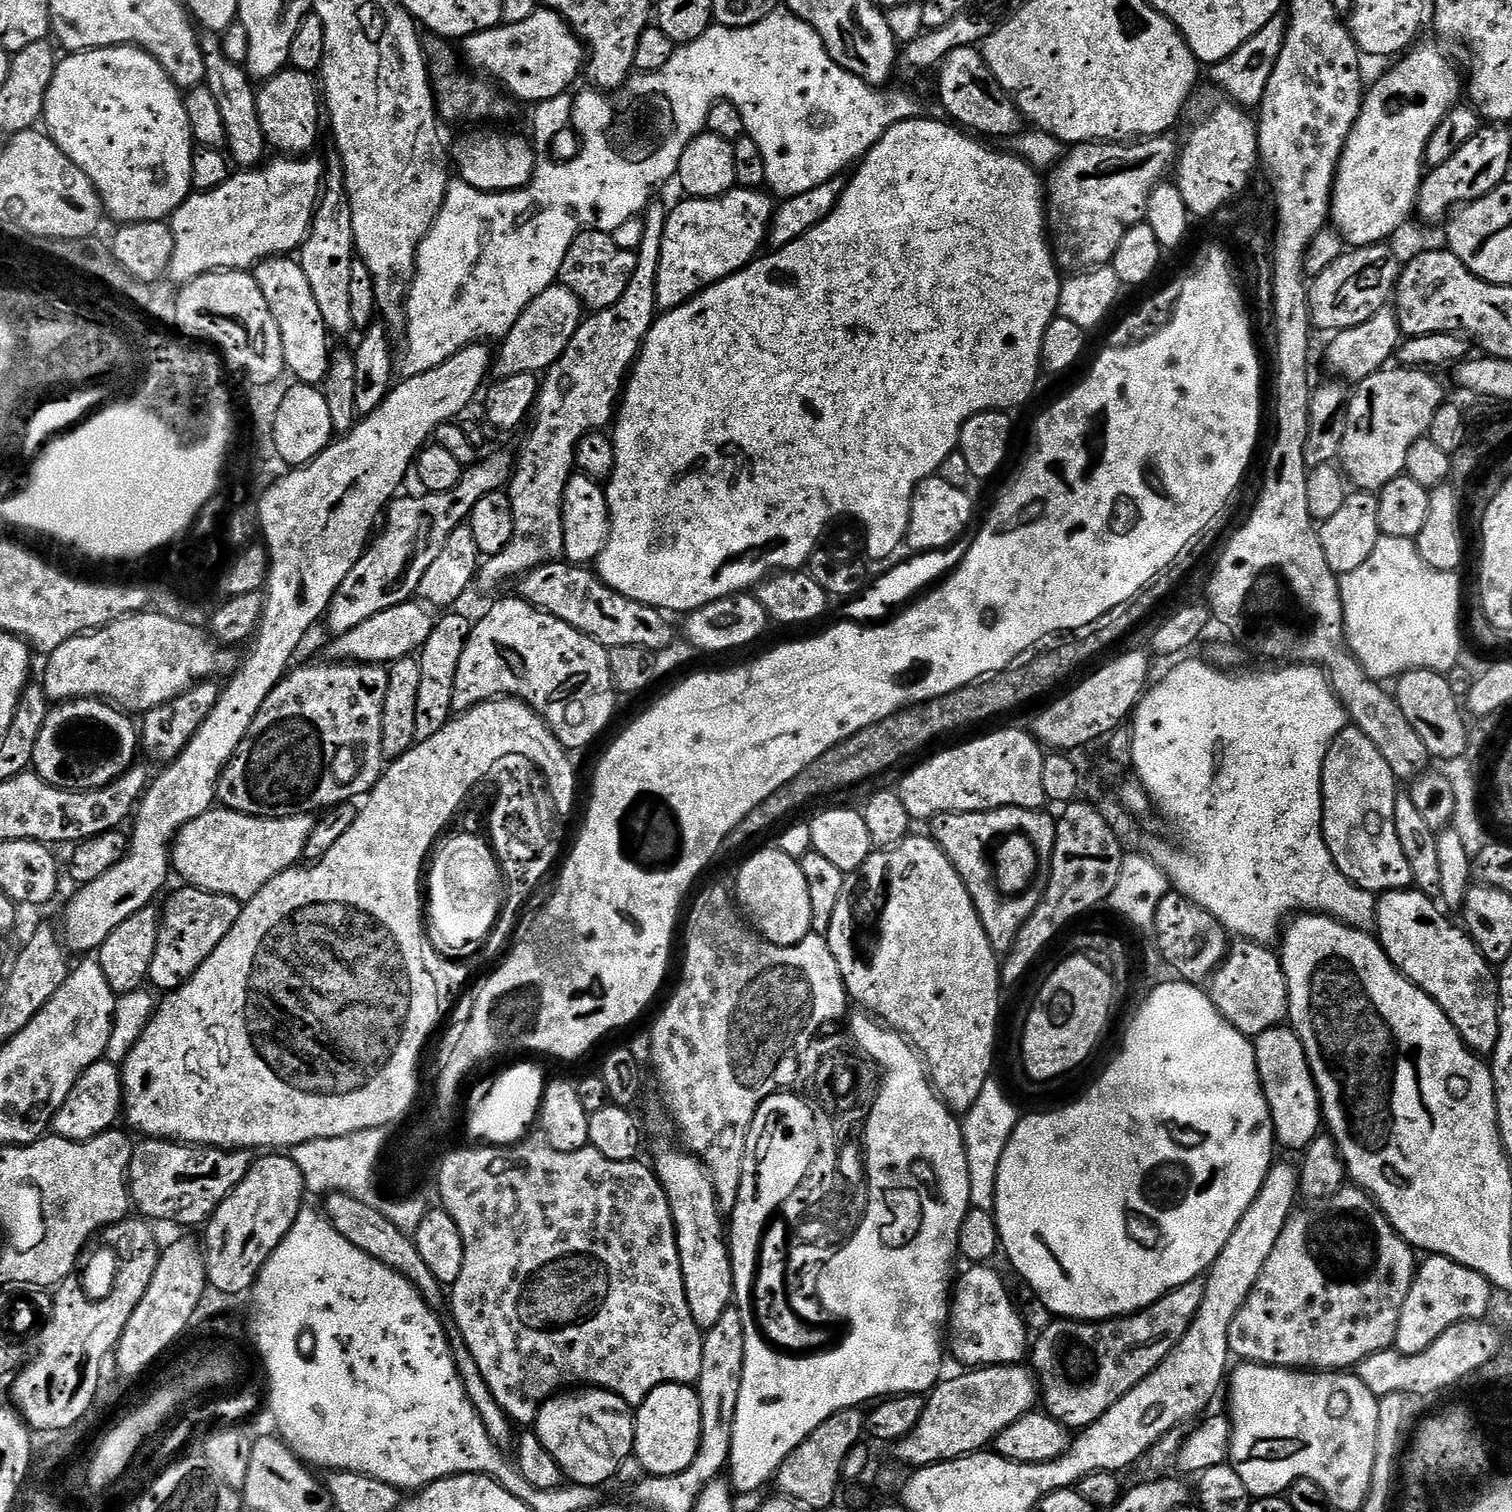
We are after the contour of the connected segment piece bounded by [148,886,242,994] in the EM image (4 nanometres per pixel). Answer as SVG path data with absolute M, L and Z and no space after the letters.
M191 886L181 887L181 892L176 892L168 900L168 905L162 908L160 918L160 933L154 950L154 958L150 962L148 980L156 988L161 988L161 993L167 994L176 991L185 984L202 962L210 958L210 954L230 934L234 922L238 922L241 901L204 892L200 888Z

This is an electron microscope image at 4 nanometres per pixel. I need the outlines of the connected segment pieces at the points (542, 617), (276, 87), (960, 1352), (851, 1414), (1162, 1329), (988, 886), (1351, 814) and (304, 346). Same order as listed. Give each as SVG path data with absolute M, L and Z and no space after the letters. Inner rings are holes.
M513 598L513 600L500 600L480 621L477 619L475 623L473 623L470 638L462 650L462 658L458 658L458 674L454 674L452 711L456 714L468 712L475 704L483 704L485 700L499 700L501 698L511 698L520 700L523 704L529 704L532 709L543 718L548 729L556 735L562 747L569 750L584 748L587 744L594 743L595 740L603 734L604 727L611 722L612 715L616 712L616 699L618 699L618 693L616 684L612 680L612 675L610 674L608 649L603 648L594 638L590 638L586 634L574 630L574 626L562 622L562 618L554 618L554 614L546 614L542 610L538 610L534 607L533 604L527 604L525 600L519 598Z
M291 66L283 72L274 74L271 78L263 81L259 85L256 93L258 102L258 122L262 122L262 134L266 138L269 149L275 150L280 154L291 154L293 157L300 158L316 144L316 139L320 136L320 120L322 124L322 96L318 91L318 84L309 73L300 72Z
M972 1266L959 1273L950 1296L950 1315L946 1325L946 1344L950 1356L969 1369L990 1368L994 1364L1018 1364L1030 1348L1028 1328L1012 1305L1004 1280L992 1266Z
M860 1408L835 1412L784 1459L782 1466L776 1471L774 1484L784 1491L781 1493L785 1497L801 1500L814 1510L827 1510L834 1504L837 1499L836 1491L842 1485L846 1454L850 1454L852 1447L861 1443L865 1432L866 1416Z
M1191 1280L1182 1286L1178 1286L1174 1290L1170 1290L1162 1298L1158 1298L1158 1302L1154 1302L1150 1307L1144 1308L1141 1312L1132 1312L1128 1316L1116 1316L1112 1320L1065 1320L1063 1318L1053 1319L1053 1324L1048 1324L1040 1332L1040 1337L1035 1337L1034 1343L1030 1348L1030 1367L1038 1381L1038 1392L1042 1397L1043 1411L1052 1416L1063 1424L1069 1430L1083 1430L1091 1426L1094 1422L1098 1422L1102 1418L1102 1414L1106 1414L1106 1410L1110 1410L1110 1406L1114 1406L1114 1402L1118 1402L1126 1394L1130 1394L1130 1390L1134 1390L1134 1386L1138 1386L1138 1382L1142 1382L1153 1372L1156 1367L1166 1358L1166 1354L1170 1354L1170 1350L1174 1350L1174 1346L1178 1346L1178 1342L1182 1338L1182 1334L1186 1334L1186 1330L1190 1330L1190 1322L1194 1320L1194 1314L1198 1312L1198 1306L1202 1304L1204 1297L1204 1280Z
M999 808L993 812L947 812L932 817L930 821L932 839L940 845L940 849L948 855L950 862L960 872L961 878L968 886L972 901L976 903L986 934L993 948L997 950L1009 947L1008 924L1015 925L1017 921L1027 920L1042 899L1042 889L1046 884L1046 869L1052 863L1052 845L1056 842L1056 820L1048 817L1046 813L1047 811L1034 808ZM1008 840L1028 840L1028 848L1032 848L1032 856L1036 856L1036 868L1032 868L1032 876L1028 876L1028 884L1024 884L1024 888L1004 888L1004 884L1000 884L1000 852L1004 852L1004 844L1008 844Z
M1349 726L1334 738L1322 766L1324 841L1342 874L1373 894L1403 892L1413 887L1410 862L1398 842L1394 806L1398 795L1394 770L1362 730Z
M291 255L272 256L256 265L254 275L258 290L262 290L262 295L266 297L266 306L270 306L270 314L274 314L274 322L278 322L278 334L282 334L285 369L290 374L292 372L299 383L321 385L329 370L330 333L322 322L318 301L310 290L310 282L306 279L299 259Z

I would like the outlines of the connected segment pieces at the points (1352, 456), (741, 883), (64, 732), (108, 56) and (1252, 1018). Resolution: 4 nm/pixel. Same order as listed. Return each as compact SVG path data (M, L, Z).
M1385 367L1357 383L1348 402L1339 459L1344 460L1342 468L1347 479L1366 492L1379 493L1386 482L1404 472L1410 446L1425 439L1434 414L1446 403L1444 388L1431 371L1392 367Z
M779 847L756 852L741 866L736 876L734 896L752 927L778 946L794 946L812 932L806 874L802 874L800 861L790 858Z
M77 698L57 703L49 711L46 726L42 726L42 734L38 734L38 742L34 742L31 771L41 776L50 786L67 792L93 792L110 786L137 763L138 728L134 720L132 724L132 720L131 715L99 698Z
M125 46L123 48L93 48L91 52L73 52L65 55L57 63L50 86L44 95L44 115L42 117L43 127L46 134L86 174L86 178L92 180L92 185L96 188L96 193L100 196L100 202L104 206L105 213L109 217L113 216L117 225L137 224L138 222L154 222L155 220L167 221L173 212L182 206L182 202L187 200L192 192L190 182L190 162L192 161L192 150L194 141L192 138L192 127L190 118L186 114L184 96L181 89L177 88L176 83L168 77L166 70L148 52L143 52L141 48Z
M1237 939L1229 947L1228 955L1220 967L1210 977L1210 995L1214 1006L1244 1036L1255 1038L1266 1030L1279 1028L1288 1020L1288 987L1284 977L1284 967L1280 964L1279 955L1271 947L1255 944L1253 940Z

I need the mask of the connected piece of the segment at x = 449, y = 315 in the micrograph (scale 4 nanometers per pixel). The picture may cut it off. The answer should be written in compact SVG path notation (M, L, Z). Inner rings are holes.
M784 6L777 7L776 11L770 13L766 18L762 18L762 22L754 22L754 26L746 26L745 28L713 26L708 28L706 34L702 34L702 38L698 38L689 44L679 45L673 51L670 62L666 62L666 66L662 66L662 70L633 74L628 77L623 88L611 94L603 90L587 91L578 93L576 101L572 104L572 121L570 124L580 136L580 153L576 158L565 164L559 162L541 163L534 170L532 181L525 188L519 188L513 192L483 192L459 178L453 179L449 183L444 195L442 210L416 252L416 273L404 305L406 337L408 336L408 349L404 352L403 375L405 377L417 376L423 372L434 370L434 366L442 366L442 362L446 362L446 358L458 354L458 350L462 350L467 344L474 344L479 340L484 342L502 341L511 327L518 321L522 312L526 310L528 304L548 287L559 281L562 258L566 258L566 250L570 250L570 246L578 233L591 230L611 234L614 230L618 230L618 226L622 226L622 222L626 222L632 216L640 216L644 209L653 203L655 196L652 195L655 194L656 188L662 187L671 176L673 179L679 173L680 159L686 150L686 146L694 137L701 135L707 129L710 106L714 106L719 100L725 100L734 106L738 106L738 114L742 114L745 133L750 138L754 138L754 142L758 142L758 150L762 150L762 158L766 158L767 187L777 197L780 195L780 198L791 198L798 194L806 194L806 190L814 190L814 186L822 186L822 182L837 179L841 175L840 171L847 164L853 163L852 165L855 165L892 127L902 123L903 120L915 120L921 115L918 97L911 96L908 92L884 93L884 90L877 91L873 85L866 83L854 74L850 74L842 66L838 66L838 62L834 62L834 58L830 58L822 38L818 38L818 34L813 28L806 22L802 22L802 18L798 18Z

